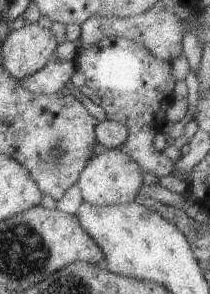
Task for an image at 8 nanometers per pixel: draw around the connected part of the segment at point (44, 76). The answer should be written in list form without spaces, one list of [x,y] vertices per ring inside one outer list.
[[[74,60],[48,61],[48,64],[45,64],[44,68],[41,68],[38,72],[32,73],[22,80],[18,80],[18,84],[36,94],[51,95],[60,93],[76,71],[77,66]]]

